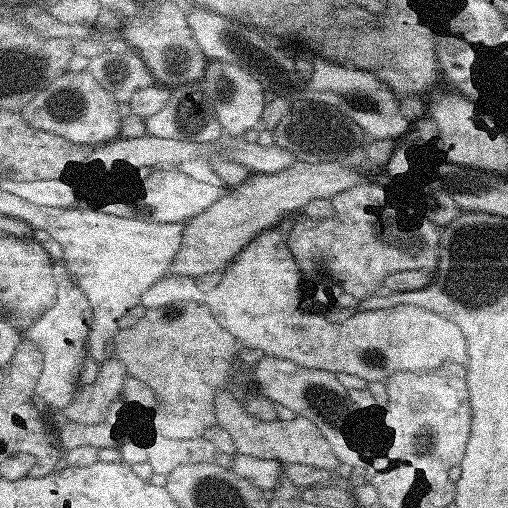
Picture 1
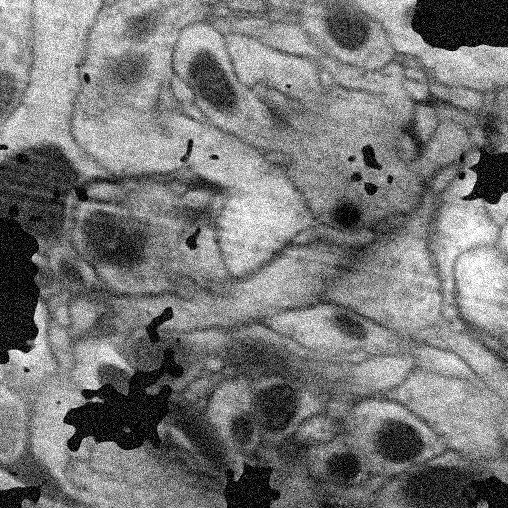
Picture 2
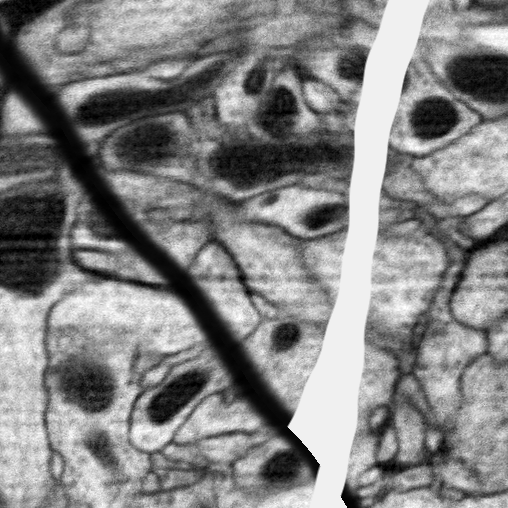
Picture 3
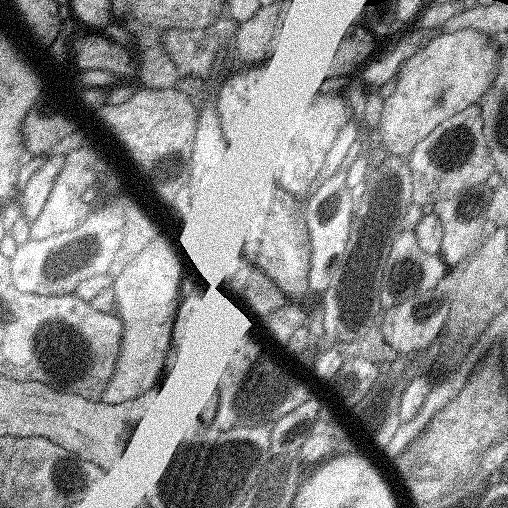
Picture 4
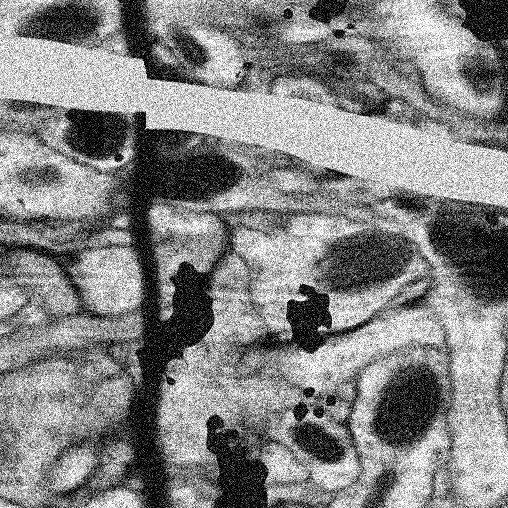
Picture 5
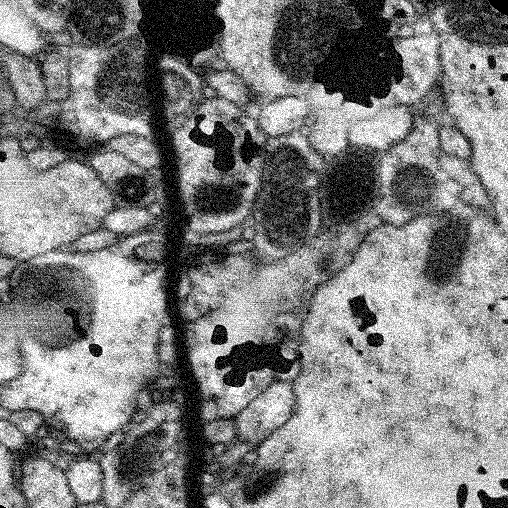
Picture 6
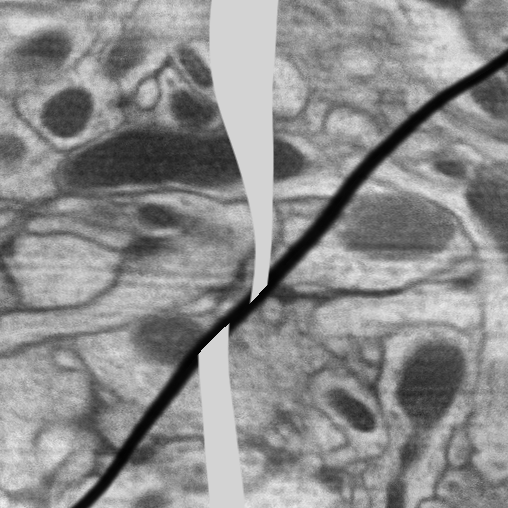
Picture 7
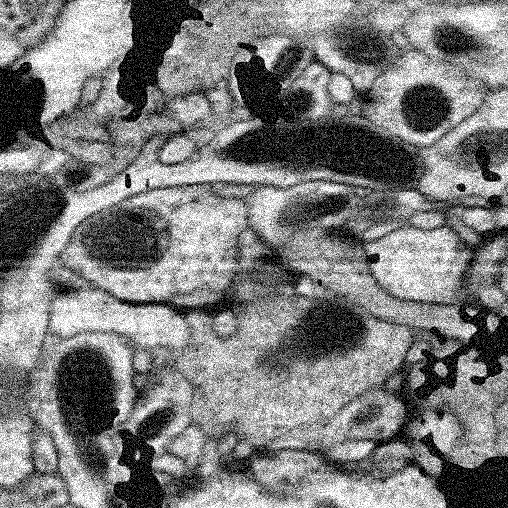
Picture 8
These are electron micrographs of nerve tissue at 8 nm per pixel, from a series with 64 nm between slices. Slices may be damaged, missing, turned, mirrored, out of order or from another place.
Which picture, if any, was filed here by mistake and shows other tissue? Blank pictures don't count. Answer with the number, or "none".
6

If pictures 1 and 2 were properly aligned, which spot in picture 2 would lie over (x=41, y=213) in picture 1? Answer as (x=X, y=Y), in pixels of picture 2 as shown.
(x=452, y=344)

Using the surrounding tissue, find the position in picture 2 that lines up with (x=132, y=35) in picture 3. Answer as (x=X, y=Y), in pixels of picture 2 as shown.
(x=120, y=458)

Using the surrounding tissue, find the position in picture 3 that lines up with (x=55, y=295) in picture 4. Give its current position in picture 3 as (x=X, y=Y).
(x=136, y=403)

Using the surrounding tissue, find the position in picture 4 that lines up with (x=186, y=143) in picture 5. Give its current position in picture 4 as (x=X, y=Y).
(x=388, y=295)

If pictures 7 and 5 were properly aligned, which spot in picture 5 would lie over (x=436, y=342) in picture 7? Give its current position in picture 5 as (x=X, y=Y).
(x=405, y=362)

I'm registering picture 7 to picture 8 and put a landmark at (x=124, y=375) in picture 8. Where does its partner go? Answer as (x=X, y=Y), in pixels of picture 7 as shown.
(x=389, y=365)

